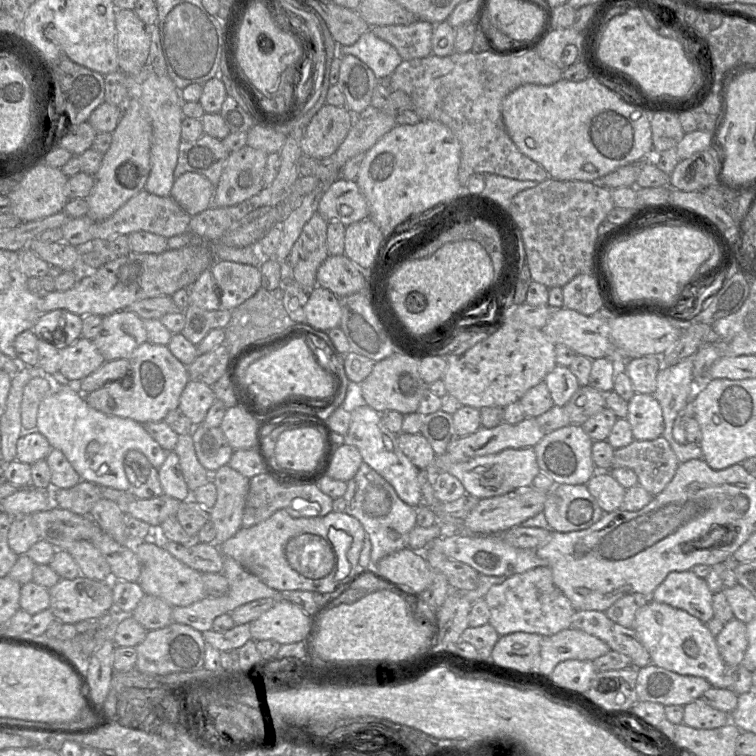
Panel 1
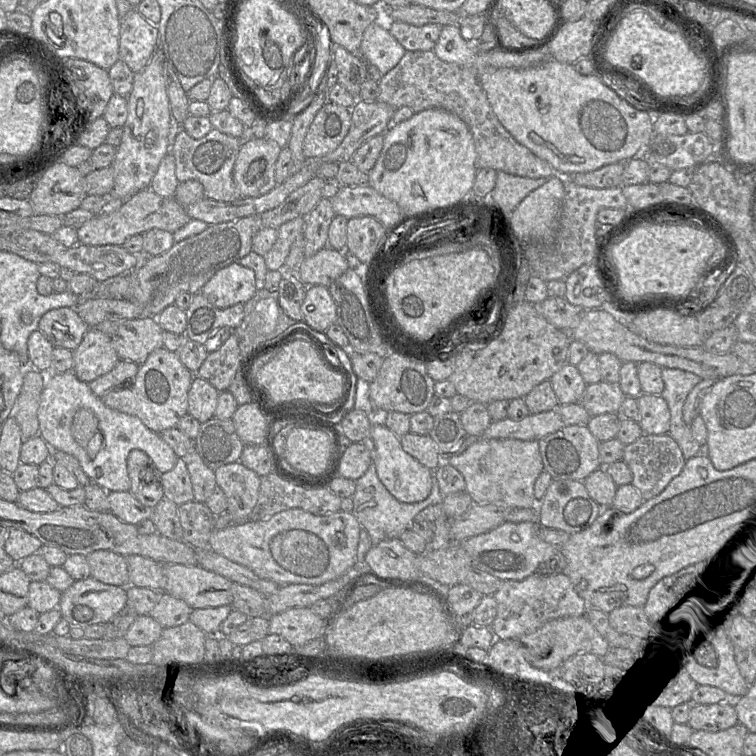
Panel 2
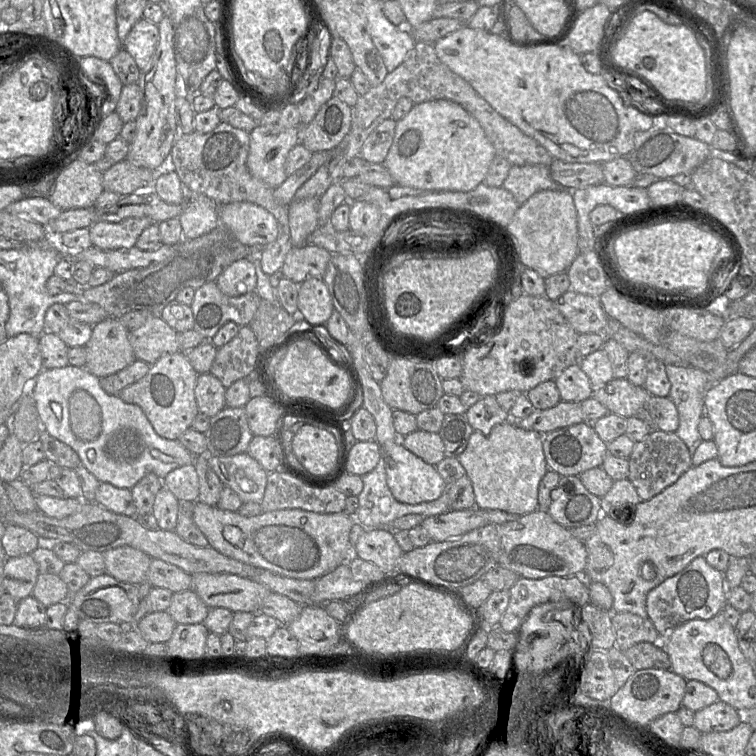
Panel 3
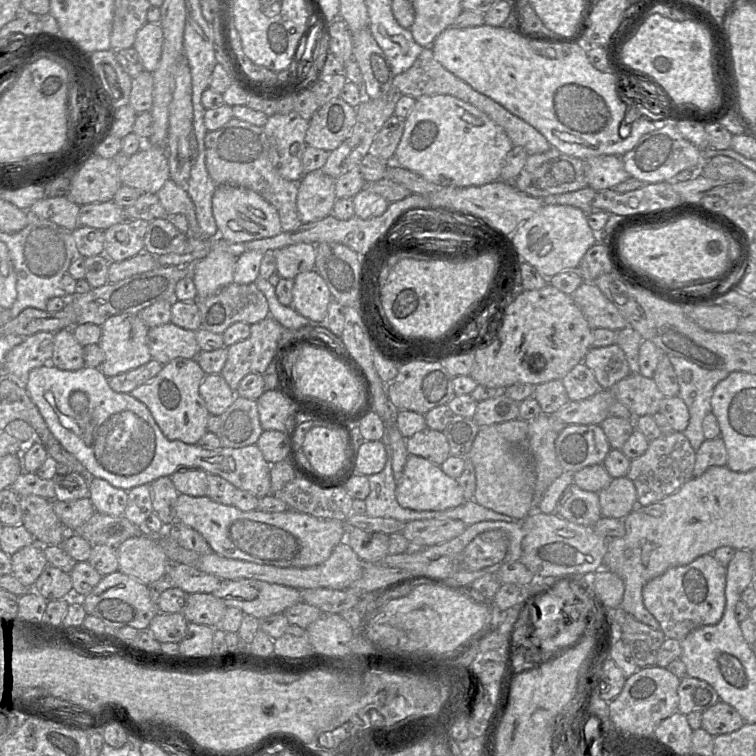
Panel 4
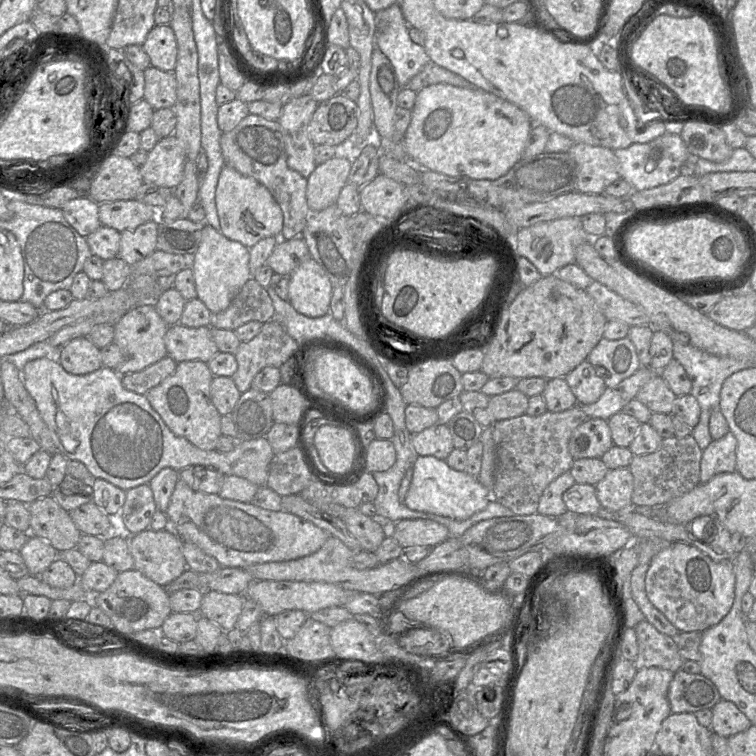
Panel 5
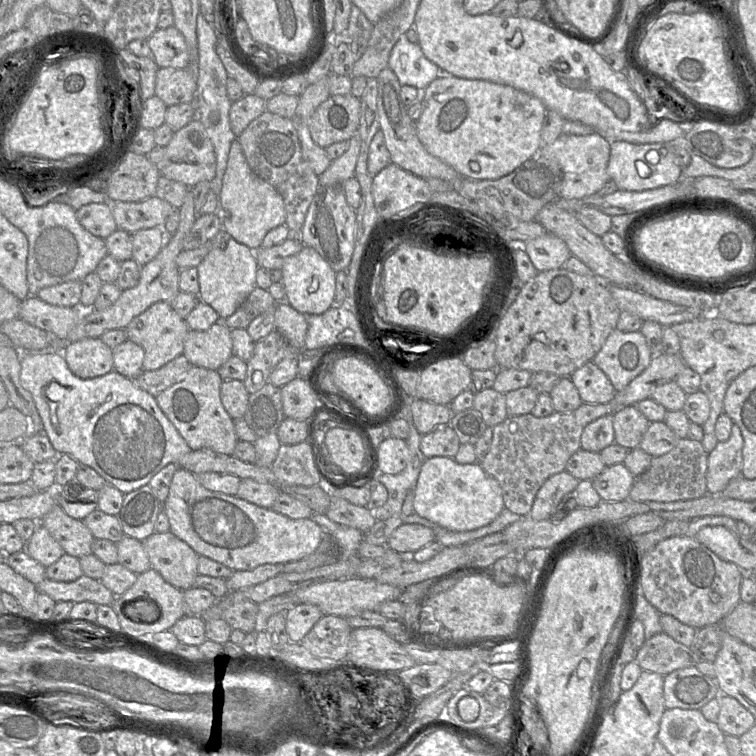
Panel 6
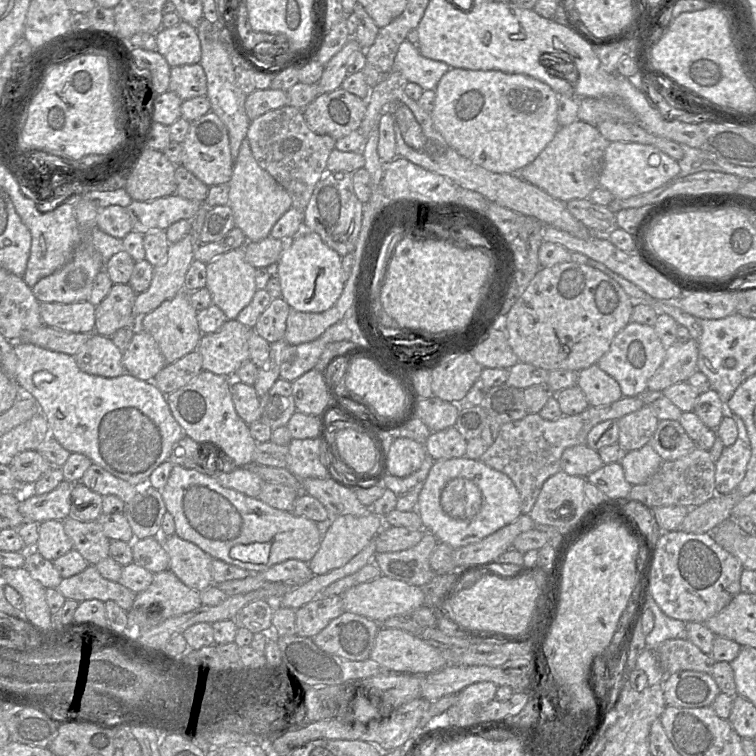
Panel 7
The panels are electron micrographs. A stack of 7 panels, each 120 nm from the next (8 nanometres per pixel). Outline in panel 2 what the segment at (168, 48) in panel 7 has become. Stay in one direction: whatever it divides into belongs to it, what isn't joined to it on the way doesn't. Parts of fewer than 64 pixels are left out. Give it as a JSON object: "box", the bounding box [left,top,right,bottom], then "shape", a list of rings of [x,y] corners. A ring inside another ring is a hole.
{"box":[119,8,157,73],"shape":[[[136,8],[121,18],[119,59],[127,64],[133,73],[140,71],[157,49],[157,25],[149,22]]]}

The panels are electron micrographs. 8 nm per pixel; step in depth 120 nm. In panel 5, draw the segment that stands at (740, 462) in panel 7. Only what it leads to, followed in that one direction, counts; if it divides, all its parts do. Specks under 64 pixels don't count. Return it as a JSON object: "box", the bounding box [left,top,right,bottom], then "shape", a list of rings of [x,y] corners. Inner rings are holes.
{"box":[700,431,737,483],"shape":[[[731,431],[718,440],[712,440],[702,451],[700,483],[706,483],[720,473],[735,472],[736,448],[737,440]]]}

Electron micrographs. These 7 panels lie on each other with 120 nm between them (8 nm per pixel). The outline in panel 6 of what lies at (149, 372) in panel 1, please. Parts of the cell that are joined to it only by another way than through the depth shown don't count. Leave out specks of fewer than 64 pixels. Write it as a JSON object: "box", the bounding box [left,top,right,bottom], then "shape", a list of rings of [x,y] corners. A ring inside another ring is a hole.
{"box":[156,366,239,455],"shape":[[[191,366],[176,384],[156,395],[159,407],[174,424],[191,450],[211,450],[217,454],[233,455],[239,441],[234,419],[224,408],[220,390],[223,378],[217,370]]]}

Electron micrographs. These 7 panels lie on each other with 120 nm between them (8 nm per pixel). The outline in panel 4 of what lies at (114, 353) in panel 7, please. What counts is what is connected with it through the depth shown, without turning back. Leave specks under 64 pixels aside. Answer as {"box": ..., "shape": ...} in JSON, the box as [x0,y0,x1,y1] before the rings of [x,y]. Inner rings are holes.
{"box":[50,329,85,371],"shape":[[[71,329],[60,330],[54,334],[54,348],[50,364],[66,371],[82,369],[85,367],[83,348]]]}

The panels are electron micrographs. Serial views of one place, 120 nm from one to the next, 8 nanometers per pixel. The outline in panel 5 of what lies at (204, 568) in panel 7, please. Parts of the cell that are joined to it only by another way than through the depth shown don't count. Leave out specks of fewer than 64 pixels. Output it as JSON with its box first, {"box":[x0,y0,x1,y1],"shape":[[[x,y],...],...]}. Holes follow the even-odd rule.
{"box":[128,528,187,587],"shape":[[[167,528],[161,531],[147,529],[128,536],[128,539],[130,552],[134,560],[134,570],[139,571],[154,583],[165,587],[187,569],[182,552],[183,540],[172,529]]]}

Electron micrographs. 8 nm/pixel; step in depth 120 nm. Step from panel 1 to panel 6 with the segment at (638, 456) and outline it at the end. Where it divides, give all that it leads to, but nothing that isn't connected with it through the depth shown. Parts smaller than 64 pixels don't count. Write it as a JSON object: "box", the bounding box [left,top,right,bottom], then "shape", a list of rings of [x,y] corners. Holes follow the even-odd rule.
{"box":[629,439,708,502],"shape":[[[679,439],[668,453],[653,457],[649,468],[635,478],[629,492],[629,499],[636,502],[674,502],[691,500],[706,495],[706,471],[708,454],[701,442]]]}

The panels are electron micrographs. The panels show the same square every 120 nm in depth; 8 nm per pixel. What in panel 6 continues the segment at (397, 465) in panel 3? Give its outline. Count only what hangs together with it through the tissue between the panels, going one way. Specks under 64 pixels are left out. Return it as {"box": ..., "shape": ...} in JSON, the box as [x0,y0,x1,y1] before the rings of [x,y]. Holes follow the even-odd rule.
{"box":[414,457,504,531],"shape":[[[427,457],[414,489],[414,512],[446,529],[469,531],[492,522],[504,509],[498,481],[479,462],[460,464],[454,458]]]}

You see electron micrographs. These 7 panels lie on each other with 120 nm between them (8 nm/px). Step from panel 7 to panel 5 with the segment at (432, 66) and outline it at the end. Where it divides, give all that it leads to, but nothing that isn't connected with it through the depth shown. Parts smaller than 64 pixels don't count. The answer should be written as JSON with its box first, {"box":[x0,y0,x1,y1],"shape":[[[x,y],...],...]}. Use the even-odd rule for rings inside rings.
{"box":[375,2,431,87],"shape":[[[400,2],[375,12],[375,25],[375,46],[389,59],[404,87],[431,60],[424,47],[410,39]]]}

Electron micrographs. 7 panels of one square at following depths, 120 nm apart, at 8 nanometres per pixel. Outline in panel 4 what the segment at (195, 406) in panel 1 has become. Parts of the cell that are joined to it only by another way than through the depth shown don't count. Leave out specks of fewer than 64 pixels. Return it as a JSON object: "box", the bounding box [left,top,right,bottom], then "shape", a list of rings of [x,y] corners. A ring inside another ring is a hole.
{"box":[199,374,235,415],"shape":[[[208,374],[202,380],[199,393],[211,415],[221,415],[235,400],[232,390],[221,374]]]}

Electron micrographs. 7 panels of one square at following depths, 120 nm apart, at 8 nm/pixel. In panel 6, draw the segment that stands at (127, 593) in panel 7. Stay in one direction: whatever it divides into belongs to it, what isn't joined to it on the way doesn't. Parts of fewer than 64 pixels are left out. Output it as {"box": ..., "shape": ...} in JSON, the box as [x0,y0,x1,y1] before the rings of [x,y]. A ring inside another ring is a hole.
{"box":[36,575,115,605],"shape":[[[82,575],[71,582],[44,579],[36,585],[38,593],[48,595],[55,602],[92,602],[96,605],[111,605],[115,595],[98,579]]]}

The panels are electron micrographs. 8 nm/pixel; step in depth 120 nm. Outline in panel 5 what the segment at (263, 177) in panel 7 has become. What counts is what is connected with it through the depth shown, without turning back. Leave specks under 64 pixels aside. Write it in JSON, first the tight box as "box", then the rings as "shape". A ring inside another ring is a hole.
{"box":[215,164,283,248],"shape":[[[226,164],[218,178],[215,203],[221,233],[247,248],[253,247],[264,238],[279,237],[281,234],[283,213],[269,190],[254,178],[242,175]]]}

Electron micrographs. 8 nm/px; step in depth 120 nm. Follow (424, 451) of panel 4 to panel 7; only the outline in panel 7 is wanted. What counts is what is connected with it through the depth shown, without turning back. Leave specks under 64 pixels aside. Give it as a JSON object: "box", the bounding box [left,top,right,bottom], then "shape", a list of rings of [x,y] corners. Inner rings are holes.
{"box":[424,426,468,460],"shape":[[[455,426],[431,432],[424,446],[434,460],[464,457],[468,440]]]}

